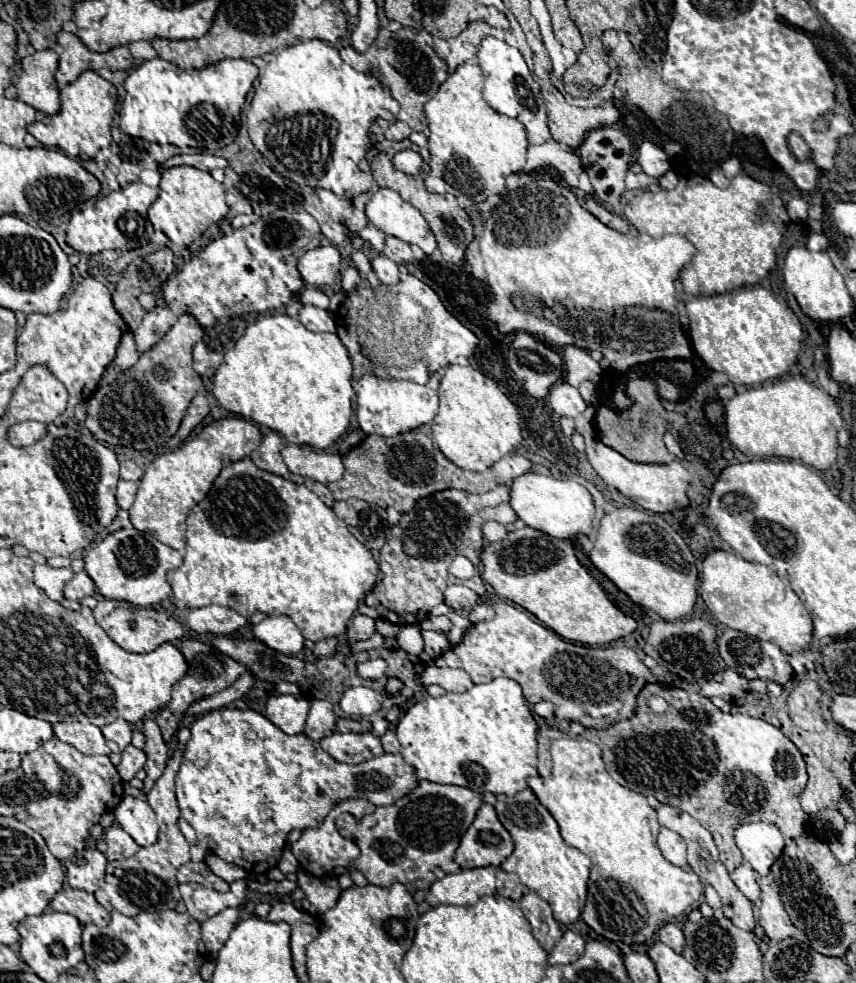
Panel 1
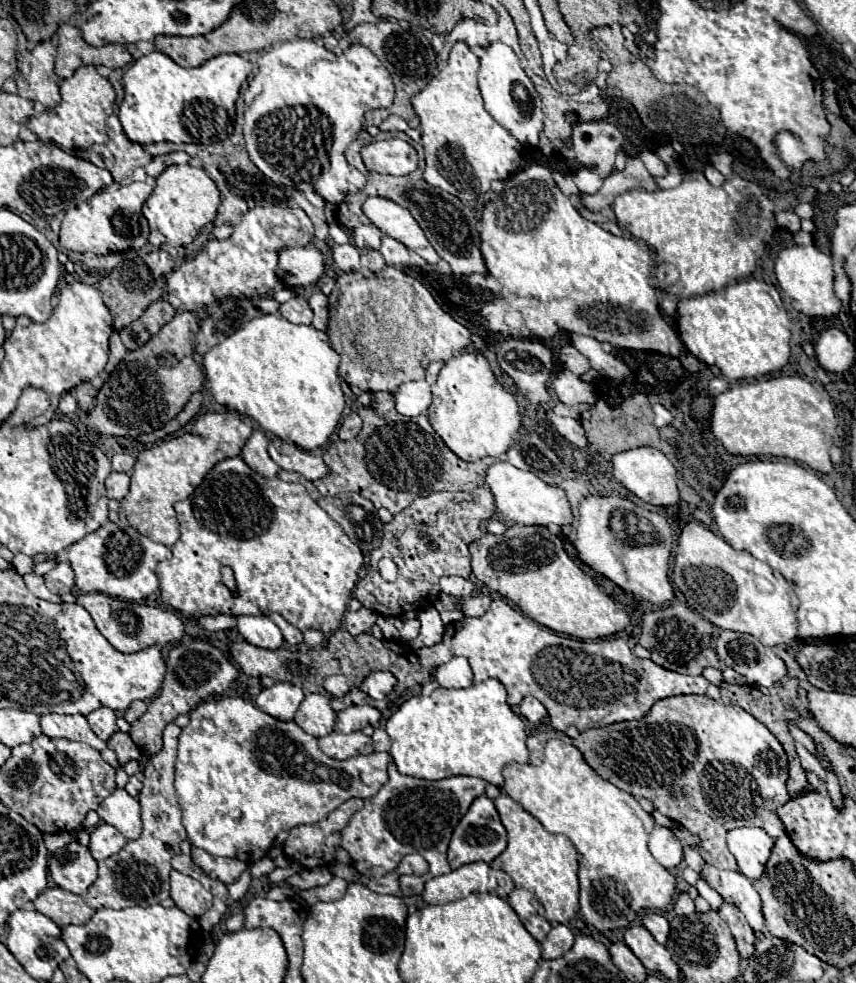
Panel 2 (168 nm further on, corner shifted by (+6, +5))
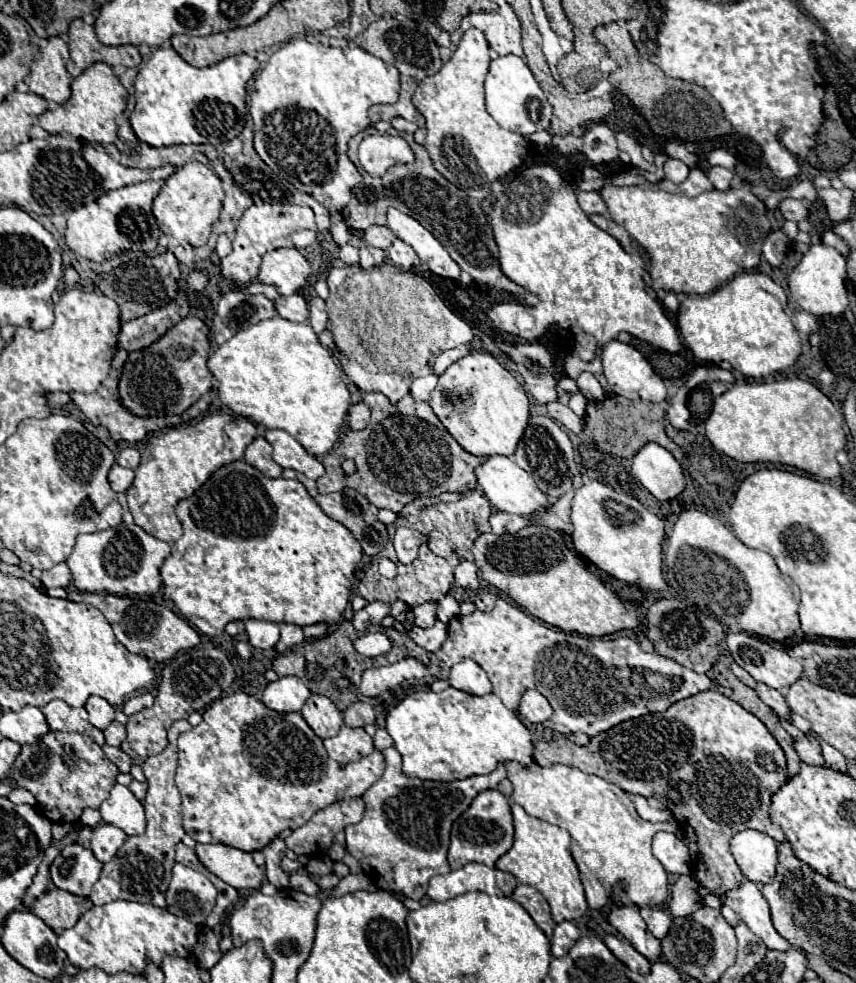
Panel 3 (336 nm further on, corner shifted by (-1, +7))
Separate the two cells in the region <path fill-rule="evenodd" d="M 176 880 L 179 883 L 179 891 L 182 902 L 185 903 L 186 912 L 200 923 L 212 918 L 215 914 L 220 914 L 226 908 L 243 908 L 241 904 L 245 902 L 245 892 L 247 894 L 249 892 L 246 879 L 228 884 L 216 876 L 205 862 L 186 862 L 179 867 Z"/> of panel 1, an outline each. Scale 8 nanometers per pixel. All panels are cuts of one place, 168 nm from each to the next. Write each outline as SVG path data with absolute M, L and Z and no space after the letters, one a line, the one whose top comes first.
M186 862L186 864L179 867L176 880L178 880L179 885L193 882L201 884L206 888L218 890L218 892L230 890L230 884L216 876L205 862Z
M244 879L231 883L227 892L218 892L193 882L180 884L179 891L186 912L201 923L226 908L243 908L241 904L245 902L245 892L248 894L249 889Z

